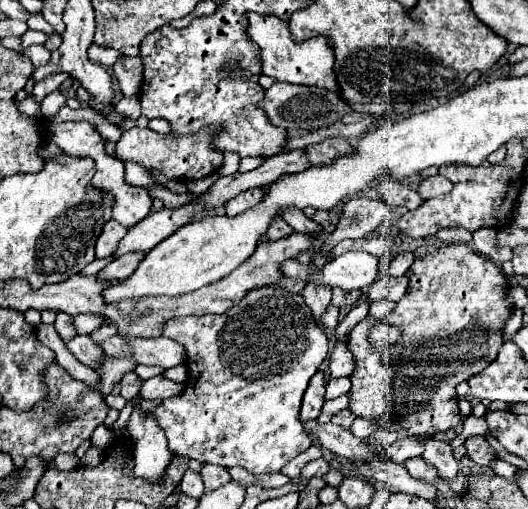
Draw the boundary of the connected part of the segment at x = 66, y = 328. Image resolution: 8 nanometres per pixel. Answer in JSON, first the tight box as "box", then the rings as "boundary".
{"box":[54,312,76,343],"boundary":[[[56,312],[54,327],[65,343],[76,336],[76,330],[73,324],[70,323],[70,317],[72,316],[64,312]]]}

